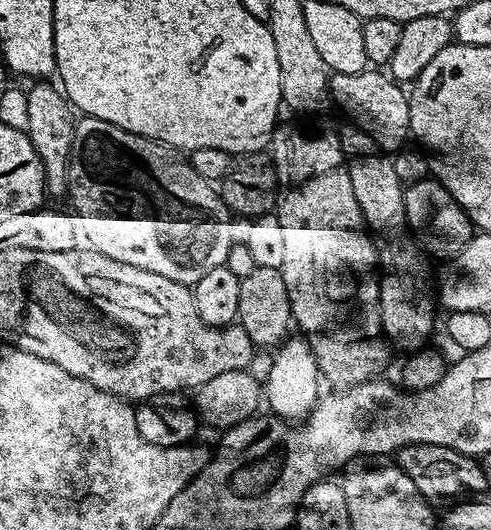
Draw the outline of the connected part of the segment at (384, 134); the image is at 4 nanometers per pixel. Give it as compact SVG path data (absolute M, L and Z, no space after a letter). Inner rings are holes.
M368 69L361 73L332 74L329 79L329 95L349 118L355 119L354 126L363 131L388 153L395 153L408 142L411 135L408 92L379 69Z

